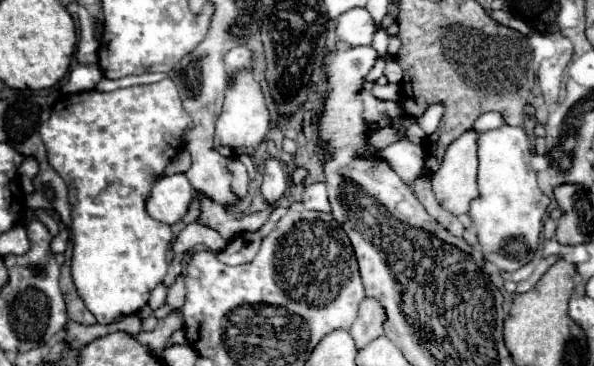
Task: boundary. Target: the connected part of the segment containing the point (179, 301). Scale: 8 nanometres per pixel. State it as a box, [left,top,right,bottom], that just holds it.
[155,275,185,317]

